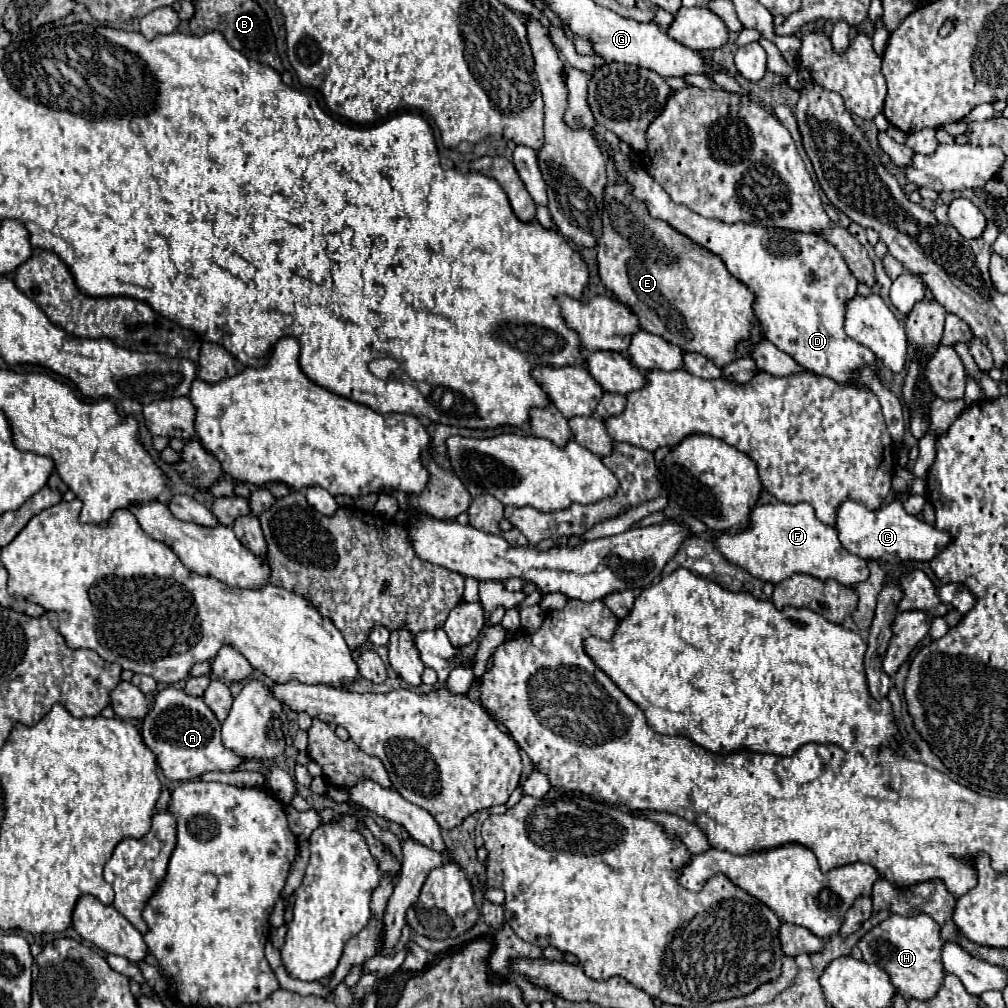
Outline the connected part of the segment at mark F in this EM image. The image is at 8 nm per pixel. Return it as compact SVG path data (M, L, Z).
M767 503L757 505L751 511L753 527L743 533L723 533L715 539L717 549L727 557L727 561L747 569L753 577L767 583L781 583L793 573L805 573L821 581L835 579L843 587L855 587L869 579L869 567L865 559L851 555L839 543L835 527L821 523L809 503Z

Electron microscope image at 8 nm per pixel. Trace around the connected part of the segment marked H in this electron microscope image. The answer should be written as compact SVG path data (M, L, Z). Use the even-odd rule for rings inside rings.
M919 913L913 917L901 917L891 915L887 921L883 921L879 927L869 931L857 947L863 953L863 961L875 963L881 969L885 969L891 977L891 983L897 987L899 995L905 999L919 999L927 1001L933 999L939 993L939 987L943 985L943 963L941 963L941 927L935 923L927 913Z

